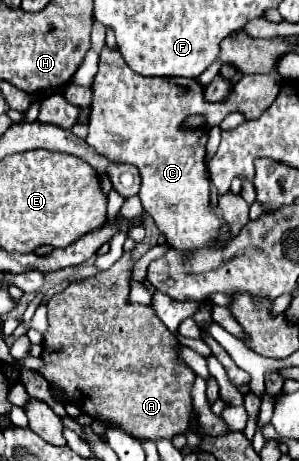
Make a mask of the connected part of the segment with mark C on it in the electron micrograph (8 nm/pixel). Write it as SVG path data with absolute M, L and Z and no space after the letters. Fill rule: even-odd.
M104 48L100 54L100 70L92 84L92 114L90 114L90 132L86 136L86 142L98 150L100 154L108 156L114 162L126 162L134 164L140 170L142 176L142 188L140 188L140 200L144 210L154 218L160 232L164 232L168 244L172 248L178 248L180 254L190 256L200 248L212 248L220 242L220 226L222 220L210 206L210 182L208 182L208 170L206 170L206 140L208 140L208 128L218 126L230 112L240 112L246 116L246 120L256 120L262 116L262 112L276 100L282 86L282 78L278 72L272 72L268 76L242 76L240 82L234 86L234 92L230 98L220 104L208 104L204 100L204 88L198 84L196 78L144 78L136 76L128 64L124 64L124 58L118 50ZM202 114L208 120L208 128L198 130L184 130L182 122L192 116Z

